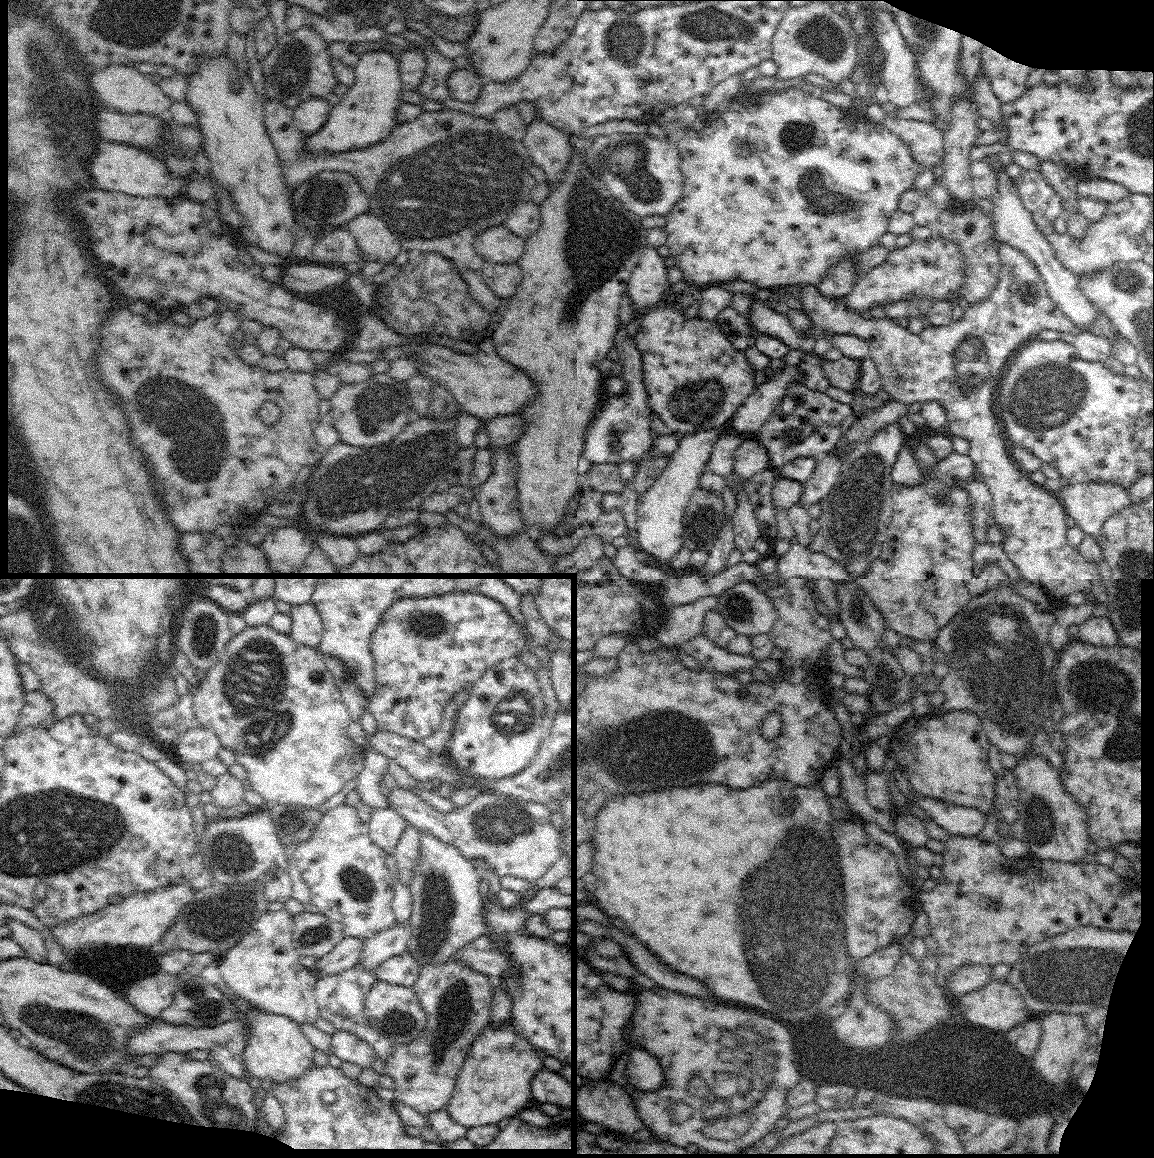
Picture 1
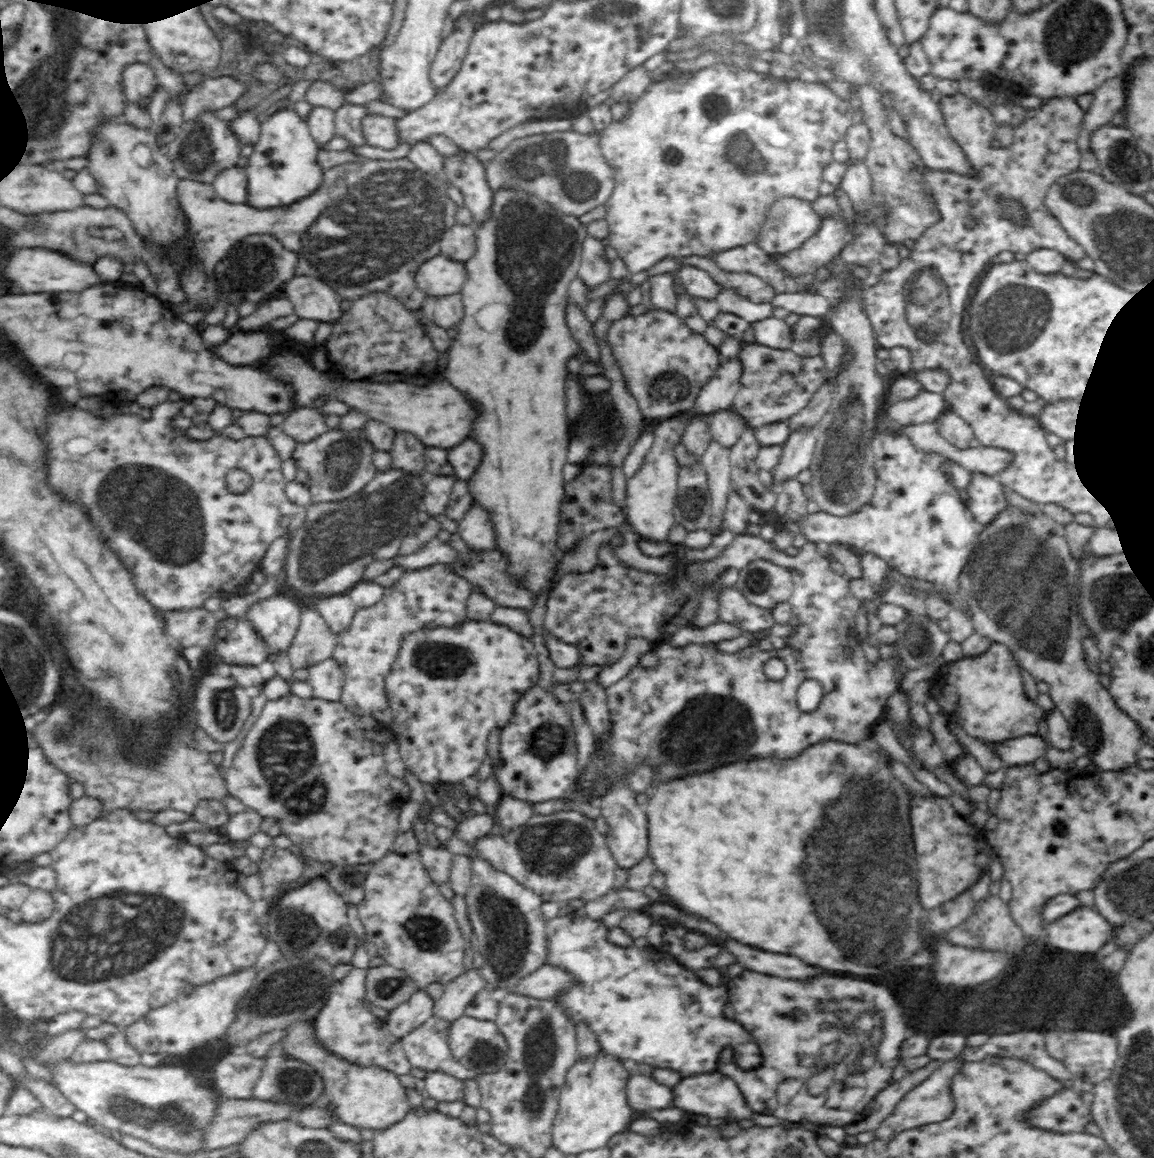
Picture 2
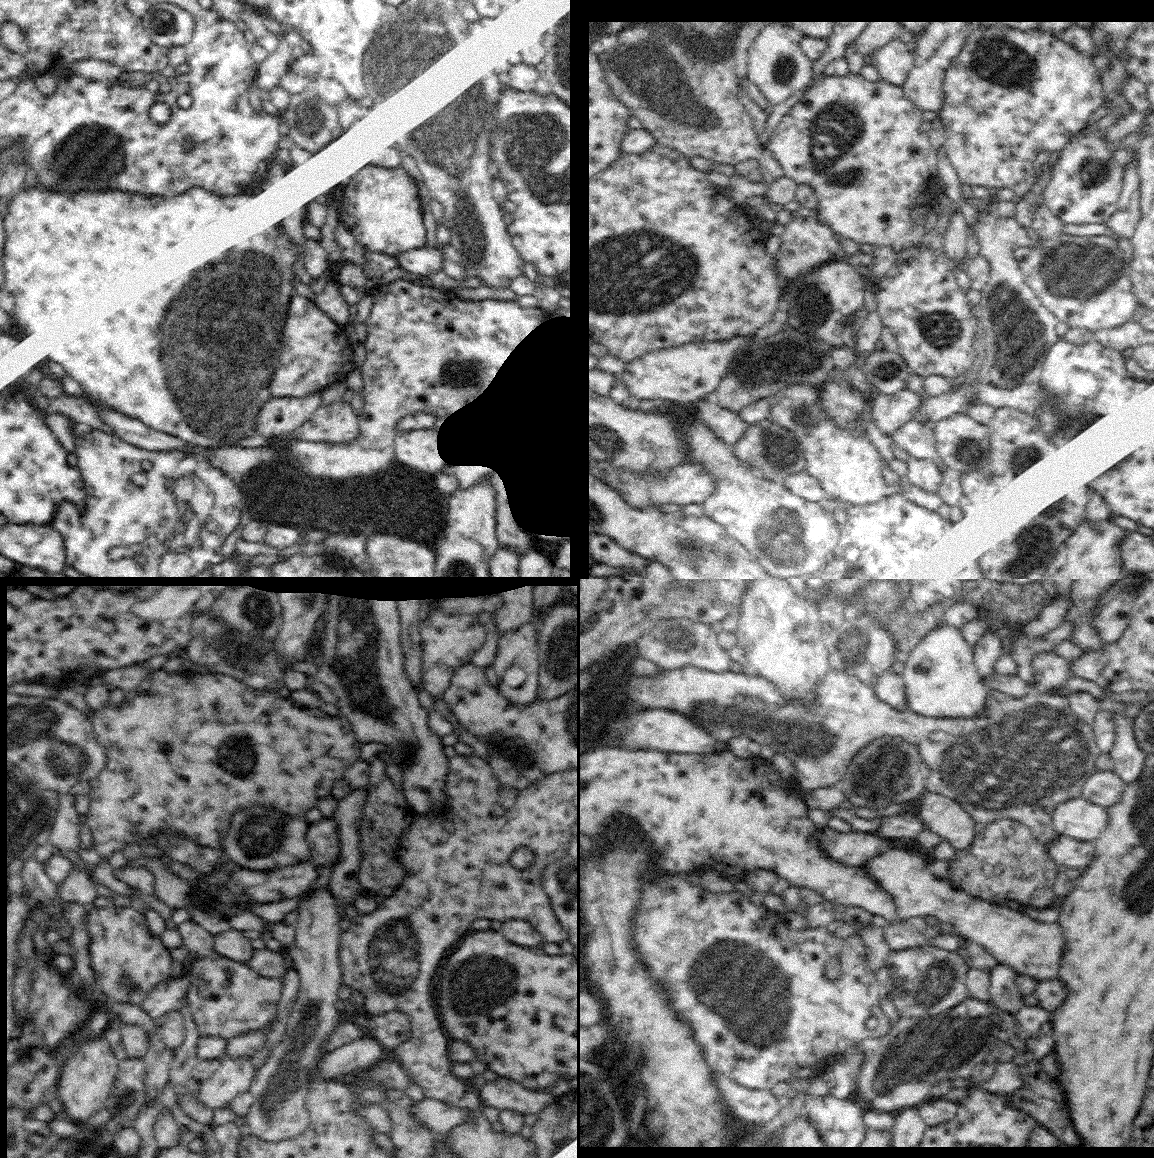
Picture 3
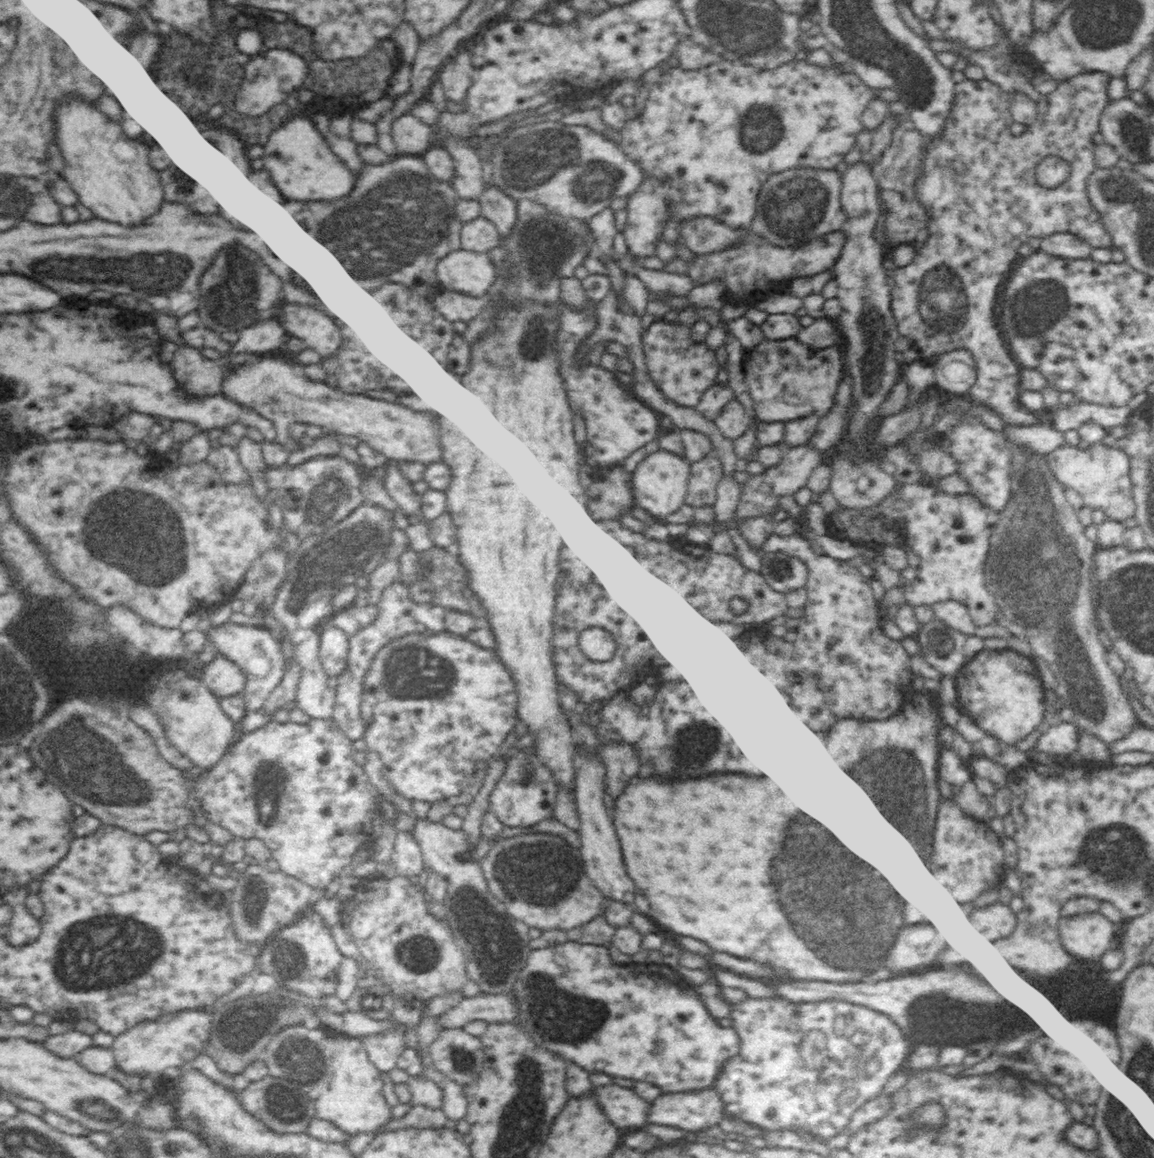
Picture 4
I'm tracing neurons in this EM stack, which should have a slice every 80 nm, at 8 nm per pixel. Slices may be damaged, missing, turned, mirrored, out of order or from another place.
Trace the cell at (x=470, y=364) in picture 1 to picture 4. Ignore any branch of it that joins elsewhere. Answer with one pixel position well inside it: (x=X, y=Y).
(x=271, y=386)

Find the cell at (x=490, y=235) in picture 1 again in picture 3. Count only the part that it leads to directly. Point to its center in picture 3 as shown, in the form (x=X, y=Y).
(x=1077, y=819)

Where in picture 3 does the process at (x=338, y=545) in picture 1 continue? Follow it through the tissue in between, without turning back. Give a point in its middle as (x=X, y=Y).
(x=910, y=1129)

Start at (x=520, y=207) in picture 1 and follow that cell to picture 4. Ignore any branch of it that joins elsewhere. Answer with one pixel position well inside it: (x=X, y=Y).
(x=482, y=235)

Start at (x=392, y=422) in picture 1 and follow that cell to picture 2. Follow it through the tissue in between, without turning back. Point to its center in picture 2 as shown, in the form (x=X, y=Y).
(x=339, y=463)

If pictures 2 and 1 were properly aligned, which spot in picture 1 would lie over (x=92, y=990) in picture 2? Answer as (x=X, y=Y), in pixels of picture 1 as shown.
(x=19, y=886)

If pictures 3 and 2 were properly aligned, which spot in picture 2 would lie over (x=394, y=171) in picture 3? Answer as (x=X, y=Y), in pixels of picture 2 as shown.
(x=992, y=663)

